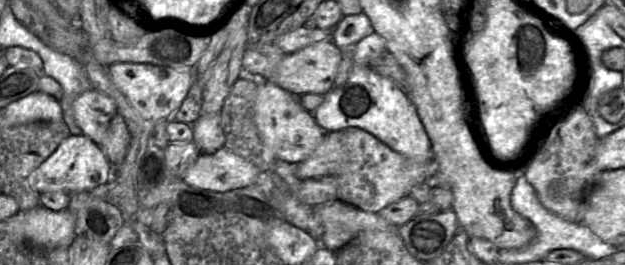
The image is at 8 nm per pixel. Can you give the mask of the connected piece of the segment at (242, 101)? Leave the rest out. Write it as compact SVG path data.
M239 78L233 85L220 110L221 123L225 134L225 147L238 156L253 163L261 172L273 168L277 160L273 152L264 143L254 120L254 104L259 81L265 79Z

